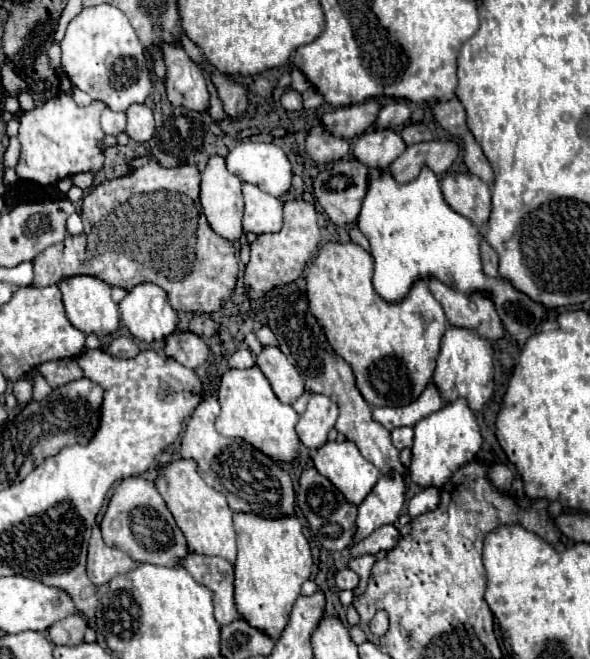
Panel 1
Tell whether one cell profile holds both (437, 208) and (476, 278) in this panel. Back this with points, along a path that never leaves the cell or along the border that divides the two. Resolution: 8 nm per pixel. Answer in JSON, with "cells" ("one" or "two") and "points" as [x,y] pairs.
{"cells":"one","points":[[463,247],[475,277]]}

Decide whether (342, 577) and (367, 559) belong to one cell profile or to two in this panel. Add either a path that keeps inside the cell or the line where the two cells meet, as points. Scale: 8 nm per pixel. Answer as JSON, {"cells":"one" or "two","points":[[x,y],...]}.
{"cells":"two","points":[[348,567],[351,570],[354,570],[359,575],[359,584],[357,584],[357,587],[353,591]]}

